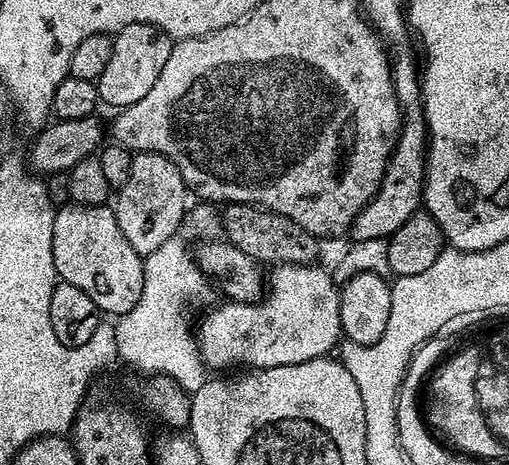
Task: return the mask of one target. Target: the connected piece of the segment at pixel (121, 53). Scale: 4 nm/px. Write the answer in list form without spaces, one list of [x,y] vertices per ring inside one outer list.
[[[130,23],[130,27],[122,27],[115,33],[112,42],[114,51],[106,71],[102,71],[96,82],[96,90],[105,106],[113,105],[113,110],[119,111],[130,103],[138,103],[138,99],[144,98],[150,87],[154,87],[158,75],[162,75],[162,66],[170,59],[174,41],[150,23]]]

